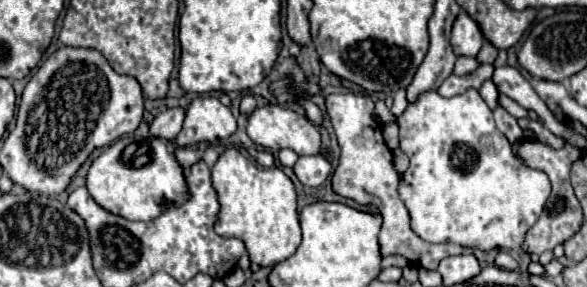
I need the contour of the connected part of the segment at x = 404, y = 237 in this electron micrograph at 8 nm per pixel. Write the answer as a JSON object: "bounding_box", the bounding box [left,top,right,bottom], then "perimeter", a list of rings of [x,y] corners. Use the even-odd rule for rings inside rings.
{"bounding_box":[326,94,452,270],"perimeter":[[[330,94],[326,96],[326,114],[334,126],[336,140],[340,144],[340,164],[332,176],[332,188],[336,194],[352,198],[360,204],[374,204],[382,214],[380,244],[382,256],[402,254],[412,266],[436,270],[440,260],[452,256],[450,244],[430,244],[414,234],[410,228],[410,214],[404,200],[398,194],[398,172],[392,164],[392,152],[382,138],[382,126],[374,116],[374,102],[370,96],[360,94]]]}

